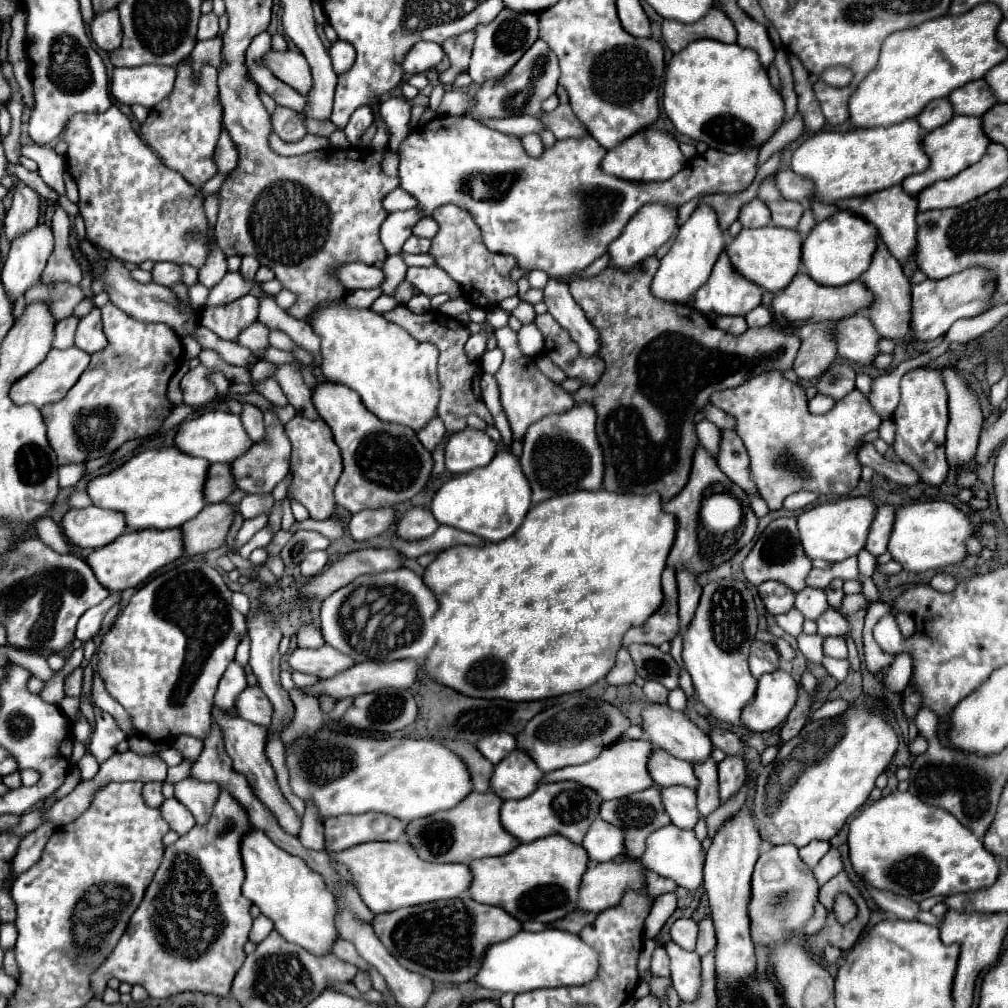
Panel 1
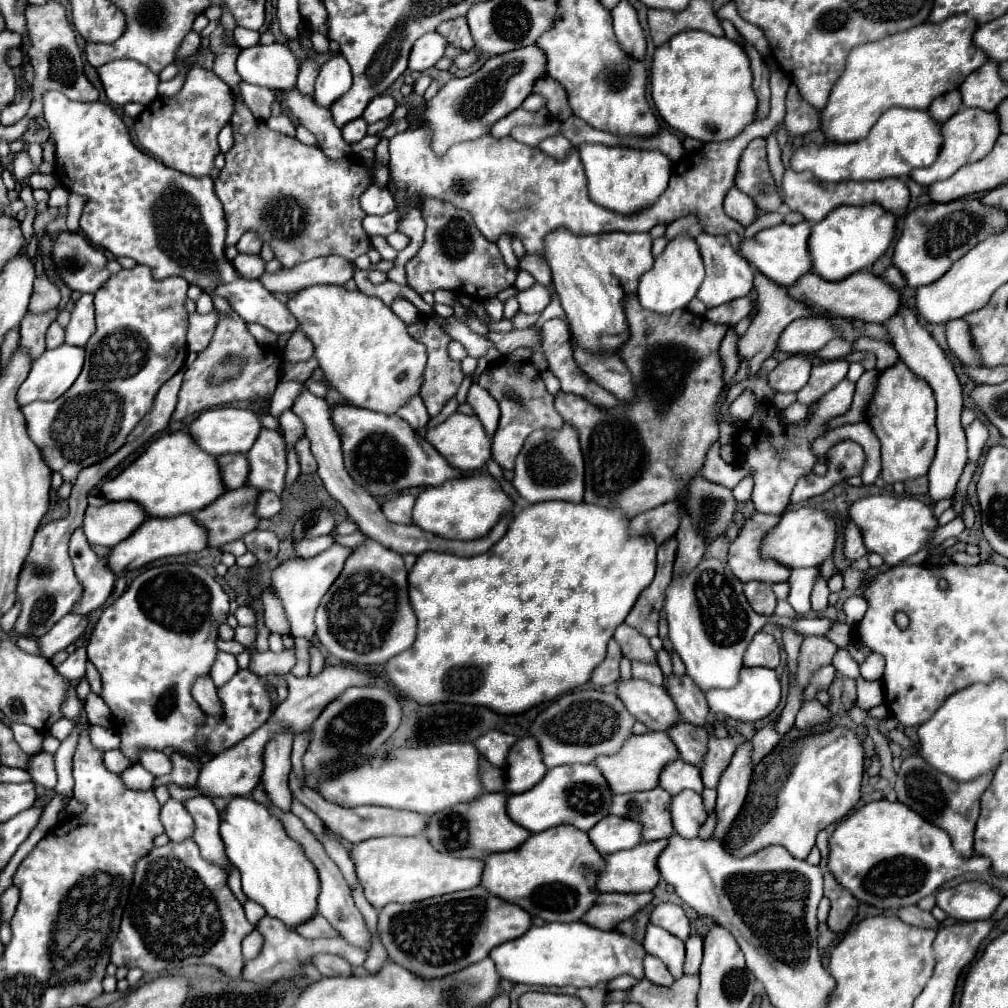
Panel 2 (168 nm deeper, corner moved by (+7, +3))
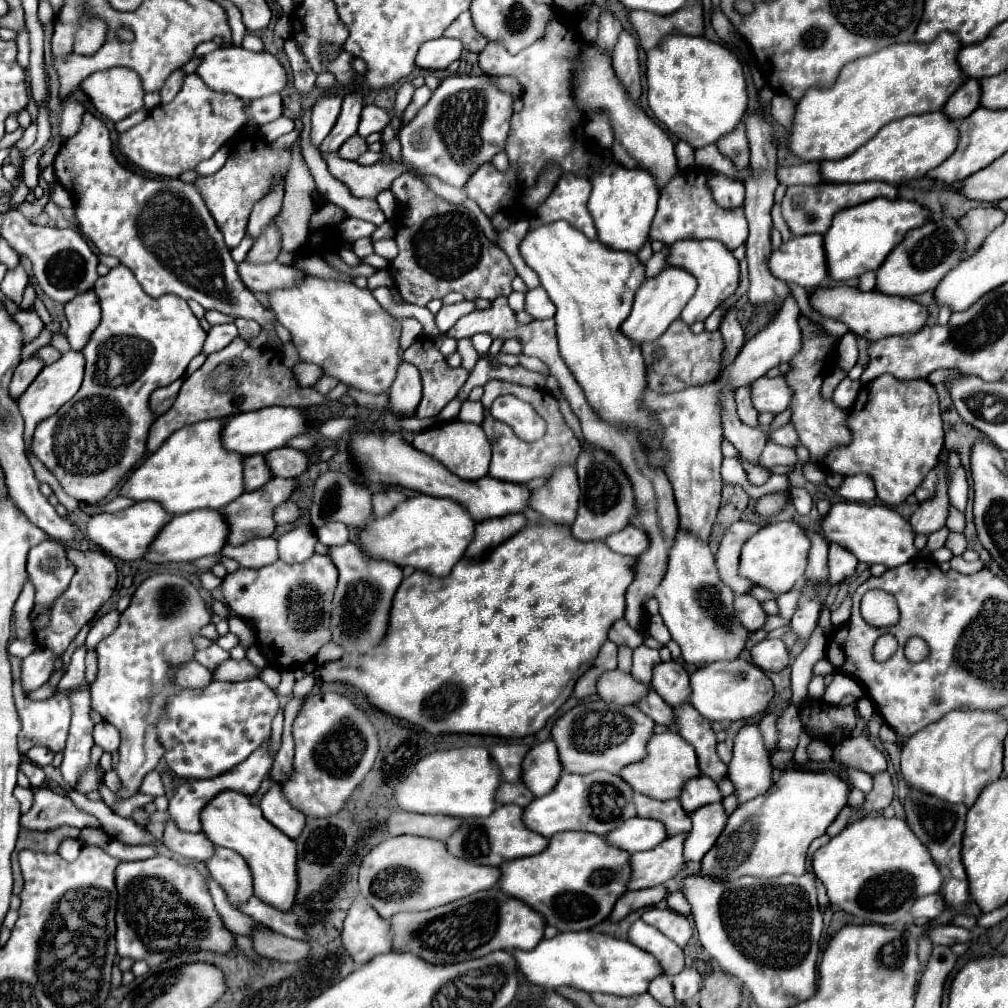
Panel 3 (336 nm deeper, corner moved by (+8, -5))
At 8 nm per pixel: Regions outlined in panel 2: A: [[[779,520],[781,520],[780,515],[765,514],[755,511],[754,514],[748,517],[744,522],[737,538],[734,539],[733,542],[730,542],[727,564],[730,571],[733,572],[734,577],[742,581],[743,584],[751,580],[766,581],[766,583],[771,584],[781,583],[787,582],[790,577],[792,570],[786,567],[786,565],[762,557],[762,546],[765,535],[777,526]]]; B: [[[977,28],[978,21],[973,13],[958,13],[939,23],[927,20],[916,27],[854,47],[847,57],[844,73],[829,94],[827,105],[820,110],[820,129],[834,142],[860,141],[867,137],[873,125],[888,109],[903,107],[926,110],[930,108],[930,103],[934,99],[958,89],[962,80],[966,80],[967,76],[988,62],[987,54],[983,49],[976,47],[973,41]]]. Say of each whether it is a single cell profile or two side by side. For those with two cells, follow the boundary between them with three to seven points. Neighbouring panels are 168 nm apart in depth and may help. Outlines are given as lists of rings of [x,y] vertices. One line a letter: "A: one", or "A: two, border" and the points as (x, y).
A: one
B: one

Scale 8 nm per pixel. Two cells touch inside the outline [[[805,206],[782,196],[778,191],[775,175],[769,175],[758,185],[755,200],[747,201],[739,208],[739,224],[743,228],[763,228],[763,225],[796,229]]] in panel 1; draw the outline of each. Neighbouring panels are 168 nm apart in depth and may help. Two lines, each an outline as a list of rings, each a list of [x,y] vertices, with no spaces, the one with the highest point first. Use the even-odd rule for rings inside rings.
[[[769,175],[758,185],[757,197],[771,211],[771,223],[780,228],[796,229],[802,217],[805,206],[782,196],[778,191],[775,175]]]
[[[758,197],[755,200],[747,201],[739,208],[737,218],[743,228],[756,229],[763,228],[763,225],[771,225],[771,211],[763,204]]]

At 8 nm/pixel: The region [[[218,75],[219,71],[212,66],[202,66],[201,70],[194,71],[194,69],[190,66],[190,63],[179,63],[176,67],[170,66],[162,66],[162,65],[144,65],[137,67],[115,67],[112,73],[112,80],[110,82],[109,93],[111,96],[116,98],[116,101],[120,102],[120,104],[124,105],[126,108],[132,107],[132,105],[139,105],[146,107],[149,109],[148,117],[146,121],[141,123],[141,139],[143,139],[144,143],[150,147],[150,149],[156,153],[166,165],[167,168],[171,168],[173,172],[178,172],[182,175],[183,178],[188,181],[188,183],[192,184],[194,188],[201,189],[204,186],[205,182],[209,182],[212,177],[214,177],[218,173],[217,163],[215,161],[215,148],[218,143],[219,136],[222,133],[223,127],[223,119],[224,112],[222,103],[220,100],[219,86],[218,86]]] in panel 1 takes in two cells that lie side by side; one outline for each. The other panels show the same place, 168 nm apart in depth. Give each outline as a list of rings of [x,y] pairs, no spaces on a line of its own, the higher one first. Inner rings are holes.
[[[190,63],[176,65],[177,76],[172,92],[154,108],[149,109],[146,121],[141,123],[141,139],[156,153],[173,172],[178,172],[192,184],[194,188],[201,189],[205,182],[209,182],[218,173],[215,161],[215,148],[222,133],[224,112],[220,100],[218,75],[219,71],[212,66],[202,66],[201,70],[194,71]]]
[[[162,65],[115,67],[109,93],[126,108],[139,105],[151,109],[173,90],[177,70]]]

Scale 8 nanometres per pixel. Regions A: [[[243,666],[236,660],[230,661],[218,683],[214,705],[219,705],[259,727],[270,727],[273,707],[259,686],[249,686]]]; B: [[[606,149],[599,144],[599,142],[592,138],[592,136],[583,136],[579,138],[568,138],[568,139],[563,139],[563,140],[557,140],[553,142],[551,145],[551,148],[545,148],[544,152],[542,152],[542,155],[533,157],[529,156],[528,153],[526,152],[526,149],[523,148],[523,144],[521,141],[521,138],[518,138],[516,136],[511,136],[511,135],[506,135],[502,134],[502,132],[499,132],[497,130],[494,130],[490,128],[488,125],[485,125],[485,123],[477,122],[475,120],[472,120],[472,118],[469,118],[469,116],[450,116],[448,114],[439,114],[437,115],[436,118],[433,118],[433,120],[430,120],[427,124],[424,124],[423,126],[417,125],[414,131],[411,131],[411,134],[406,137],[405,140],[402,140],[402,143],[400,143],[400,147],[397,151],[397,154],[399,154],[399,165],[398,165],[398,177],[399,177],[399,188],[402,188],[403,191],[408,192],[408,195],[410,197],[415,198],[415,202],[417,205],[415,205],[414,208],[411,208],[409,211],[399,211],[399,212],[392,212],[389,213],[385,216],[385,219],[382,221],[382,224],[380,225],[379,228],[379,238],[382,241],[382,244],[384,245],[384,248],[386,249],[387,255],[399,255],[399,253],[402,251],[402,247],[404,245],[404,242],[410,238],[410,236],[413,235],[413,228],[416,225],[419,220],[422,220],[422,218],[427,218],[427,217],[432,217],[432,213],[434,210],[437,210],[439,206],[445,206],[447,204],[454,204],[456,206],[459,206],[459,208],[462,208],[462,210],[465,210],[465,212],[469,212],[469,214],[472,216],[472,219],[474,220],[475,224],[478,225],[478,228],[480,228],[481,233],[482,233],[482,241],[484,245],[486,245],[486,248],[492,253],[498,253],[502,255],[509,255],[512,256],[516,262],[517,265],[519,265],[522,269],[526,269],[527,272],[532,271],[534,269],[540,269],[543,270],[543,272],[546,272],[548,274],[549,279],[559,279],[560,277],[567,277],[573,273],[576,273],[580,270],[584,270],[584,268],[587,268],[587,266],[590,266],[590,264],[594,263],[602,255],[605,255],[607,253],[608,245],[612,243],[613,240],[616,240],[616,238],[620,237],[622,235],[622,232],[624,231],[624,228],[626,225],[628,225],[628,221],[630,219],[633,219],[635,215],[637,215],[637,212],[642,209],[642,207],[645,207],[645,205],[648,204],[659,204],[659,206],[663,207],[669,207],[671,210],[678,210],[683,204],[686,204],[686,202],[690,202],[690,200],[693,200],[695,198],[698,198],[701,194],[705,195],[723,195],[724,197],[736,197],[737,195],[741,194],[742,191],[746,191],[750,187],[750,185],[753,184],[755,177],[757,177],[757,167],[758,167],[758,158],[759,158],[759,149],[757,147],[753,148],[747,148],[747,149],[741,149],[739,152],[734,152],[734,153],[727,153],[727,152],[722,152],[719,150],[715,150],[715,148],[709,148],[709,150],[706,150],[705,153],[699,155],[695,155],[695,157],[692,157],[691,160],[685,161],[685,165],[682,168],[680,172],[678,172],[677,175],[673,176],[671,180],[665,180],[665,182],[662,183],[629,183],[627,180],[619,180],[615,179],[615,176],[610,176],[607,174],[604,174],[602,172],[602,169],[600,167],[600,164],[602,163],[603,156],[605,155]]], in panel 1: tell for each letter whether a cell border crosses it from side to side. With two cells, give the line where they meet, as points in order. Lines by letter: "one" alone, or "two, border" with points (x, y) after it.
A: two, border (248, 686), (246, 685), (238, 693), (231, 709), (232, 711)
B: one

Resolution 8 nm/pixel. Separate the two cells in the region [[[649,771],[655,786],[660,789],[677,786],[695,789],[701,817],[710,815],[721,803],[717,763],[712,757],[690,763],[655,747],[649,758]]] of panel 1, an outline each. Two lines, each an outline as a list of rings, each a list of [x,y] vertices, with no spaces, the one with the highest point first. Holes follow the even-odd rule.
[[[662,748],[653,750],[649,758],[649,771],[655,786],[669,788],[686,786],[696,789],[699,786],[698,777],[694,774],[693,763],[675,758]]]
[[[708,757],[703,762],[693,762],[694,774],[698,777],[699,786],[695,789],[697,794],[697,808],[701,817],[714,812],[721,803],[719,797],[719,774],[714,758]]]

